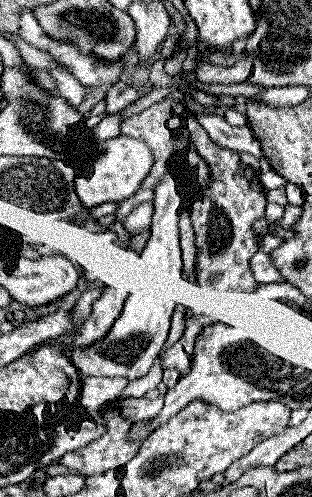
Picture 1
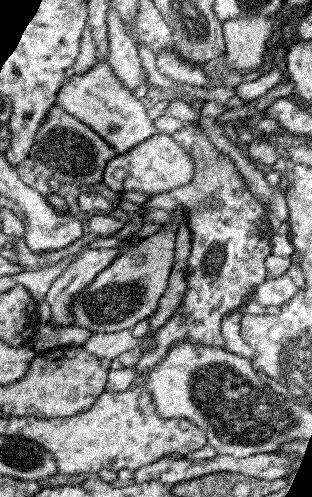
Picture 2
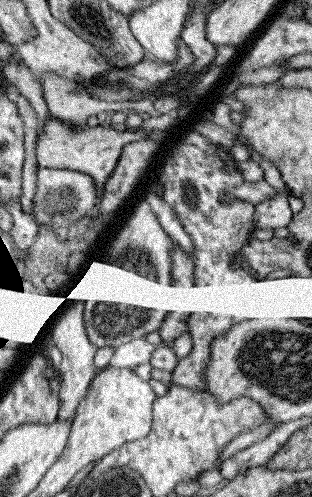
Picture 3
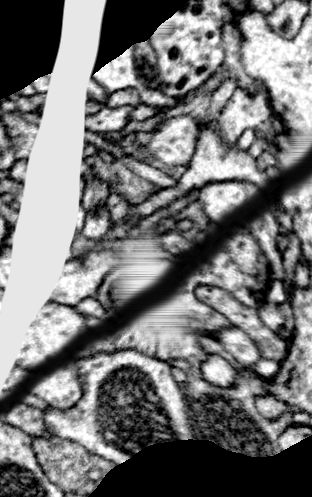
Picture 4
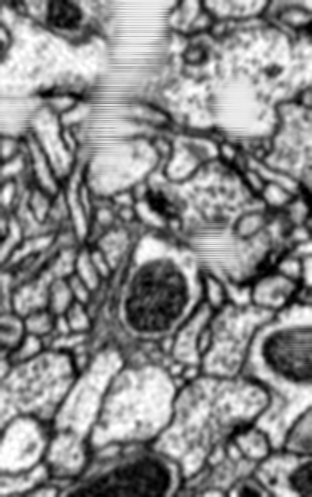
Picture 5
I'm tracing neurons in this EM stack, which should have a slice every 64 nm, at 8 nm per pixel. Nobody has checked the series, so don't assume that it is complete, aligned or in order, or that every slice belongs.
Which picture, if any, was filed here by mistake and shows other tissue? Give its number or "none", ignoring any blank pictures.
none

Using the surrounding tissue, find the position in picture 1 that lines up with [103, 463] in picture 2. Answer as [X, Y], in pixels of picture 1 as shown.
[196, 477]

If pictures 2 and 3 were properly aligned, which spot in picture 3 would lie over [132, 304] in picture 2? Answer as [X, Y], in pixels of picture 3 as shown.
[132, 311]

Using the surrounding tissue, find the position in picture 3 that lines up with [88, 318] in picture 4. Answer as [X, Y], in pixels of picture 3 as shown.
[117, 361]

